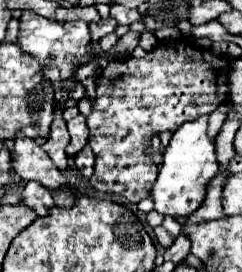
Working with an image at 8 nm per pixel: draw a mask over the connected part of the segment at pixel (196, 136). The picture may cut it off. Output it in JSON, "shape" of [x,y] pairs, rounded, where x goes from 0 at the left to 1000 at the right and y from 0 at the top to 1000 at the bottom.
{"shape":[[[826,426],[826,441],[752,456],[694,544],[678,551],[678,596],[653,632],[653,662],[636,669],[620,699],[620,728],[636,735],[636,772],[661,787],[702,794],[785,794],[802,772],[818,772],[851,721],[851,684],[901,632],[884,522],[851,493],[860,426]]]}

